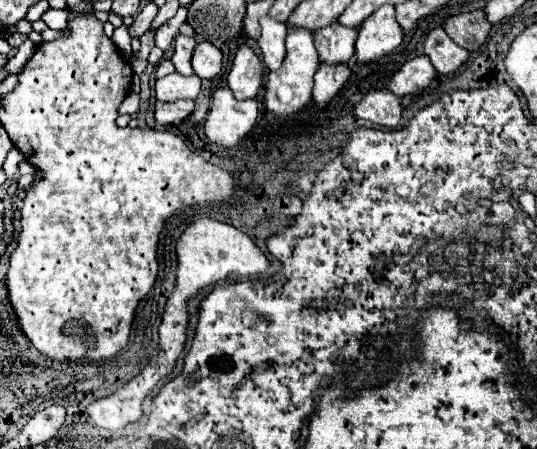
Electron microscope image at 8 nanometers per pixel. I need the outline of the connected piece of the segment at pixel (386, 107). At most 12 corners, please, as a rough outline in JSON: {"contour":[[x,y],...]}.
{"contour":[[372,91],[356,115],[396,129],[402,105],[392,91]]}

